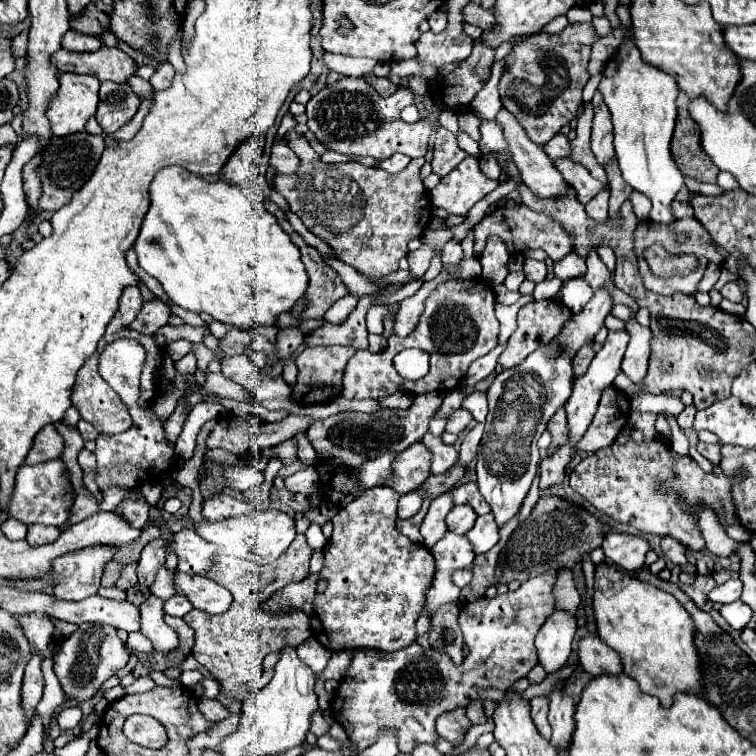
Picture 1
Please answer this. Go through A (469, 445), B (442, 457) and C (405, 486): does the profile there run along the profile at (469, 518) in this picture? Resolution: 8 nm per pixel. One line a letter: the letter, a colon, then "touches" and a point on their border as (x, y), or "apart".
A: apart
B: apart
C: apart

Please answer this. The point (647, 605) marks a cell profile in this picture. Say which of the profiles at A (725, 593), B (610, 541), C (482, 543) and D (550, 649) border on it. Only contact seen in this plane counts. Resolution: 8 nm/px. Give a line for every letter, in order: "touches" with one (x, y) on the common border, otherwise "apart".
A: apart
B: touches (619, 567)
C: apart
D: apart

